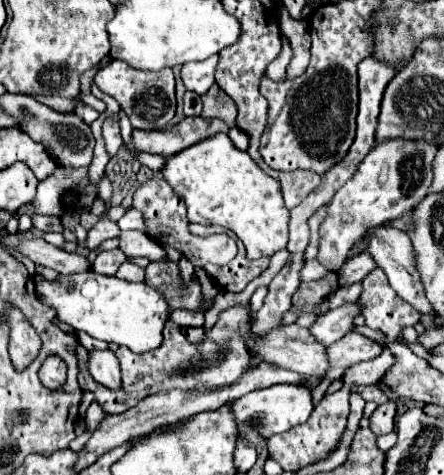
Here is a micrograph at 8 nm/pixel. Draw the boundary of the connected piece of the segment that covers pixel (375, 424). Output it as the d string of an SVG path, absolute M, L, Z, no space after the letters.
M389 400L381 406L377 406L377 410L371 414L371 430L379 436L379 434L389 434L393 432L395 426L395 402Z

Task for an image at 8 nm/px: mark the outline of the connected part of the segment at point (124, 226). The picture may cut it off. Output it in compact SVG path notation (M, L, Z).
M131 208L117 224L119 224L121 230L141 230L141 232L145 232L143 216L141 216L141 212L137 212L135 208Z

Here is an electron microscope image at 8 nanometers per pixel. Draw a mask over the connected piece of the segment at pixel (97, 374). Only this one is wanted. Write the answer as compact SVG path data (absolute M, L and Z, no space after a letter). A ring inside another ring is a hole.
M111 350L91 352L89 372L99 384L107 386L109 390L119 390L121 388L121 370L119 370L115 352L111 352Z

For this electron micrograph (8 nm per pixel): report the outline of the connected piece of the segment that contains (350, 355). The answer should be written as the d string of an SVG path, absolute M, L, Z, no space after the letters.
M347 332L341 340L337 340L335 344L331 344L325 352L327 352L327 360L329 360L329 372L327 376L331 376L331 380L341 378L343 372L363 360L373 360L381 354L381 346L369 338L365 338L359 332Z

